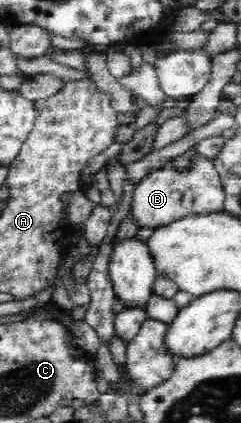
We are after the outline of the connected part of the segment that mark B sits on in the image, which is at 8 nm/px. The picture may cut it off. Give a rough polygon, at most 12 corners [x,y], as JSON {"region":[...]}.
{"region":[[212,160],[143,177],[131,211],[142,227],[222,210]]}

